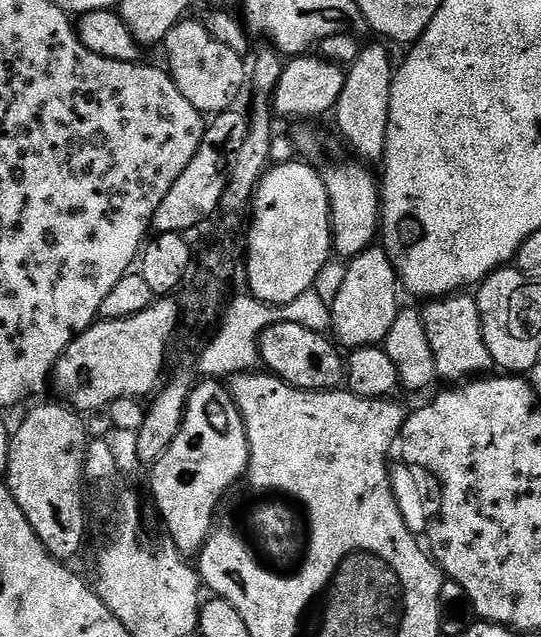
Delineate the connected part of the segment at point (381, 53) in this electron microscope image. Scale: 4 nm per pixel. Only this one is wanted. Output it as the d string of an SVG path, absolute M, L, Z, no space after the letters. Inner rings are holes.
M376 41L370 45L365 44L359 53L358 59L349 66L345 74L342 95L334 110L334 118L341 133L348 139L351 147L361 162L371 166L379 166L384 159L385 139L388 138L389 115L390 115L390 91L393 90L393 79L395 77L394 61L390 59L390 55L383 42Z

